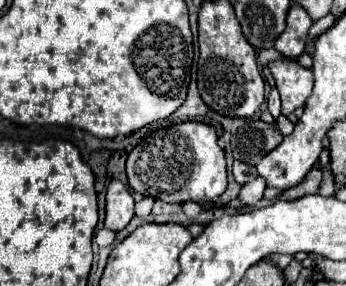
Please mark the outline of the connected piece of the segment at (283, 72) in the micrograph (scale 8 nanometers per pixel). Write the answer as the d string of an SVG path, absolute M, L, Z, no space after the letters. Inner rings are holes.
M288 59L272 61L268 67L270 67L276 87L280 91L282 115L292 115L298 107L304 107L308 97L312 95L312 87L314 87L312 71L298 65L296 61L288 61Z

